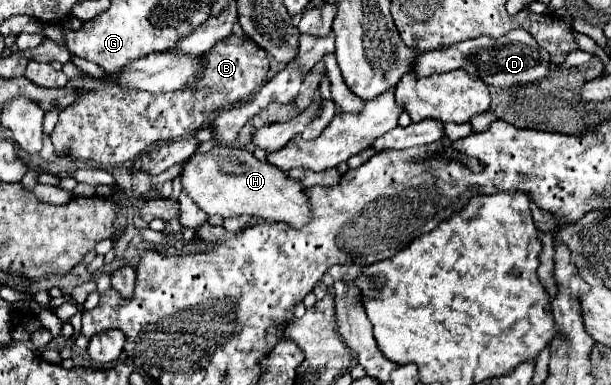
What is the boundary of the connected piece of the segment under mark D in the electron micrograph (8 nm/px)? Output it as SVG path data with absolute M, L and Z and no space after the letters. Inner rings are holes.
M513 29L499 39L477 37L471 41L457 43L451 49L421 53L417 65L413 67L413 71L417 71L419 77L427 77L433 73L447 73L455 69L465 69L471 75L479 75L489 87L527 85L527 83L541 81L549 75L549 55L547 51L543 51L543 47L535 43L535 39L527 31Z

